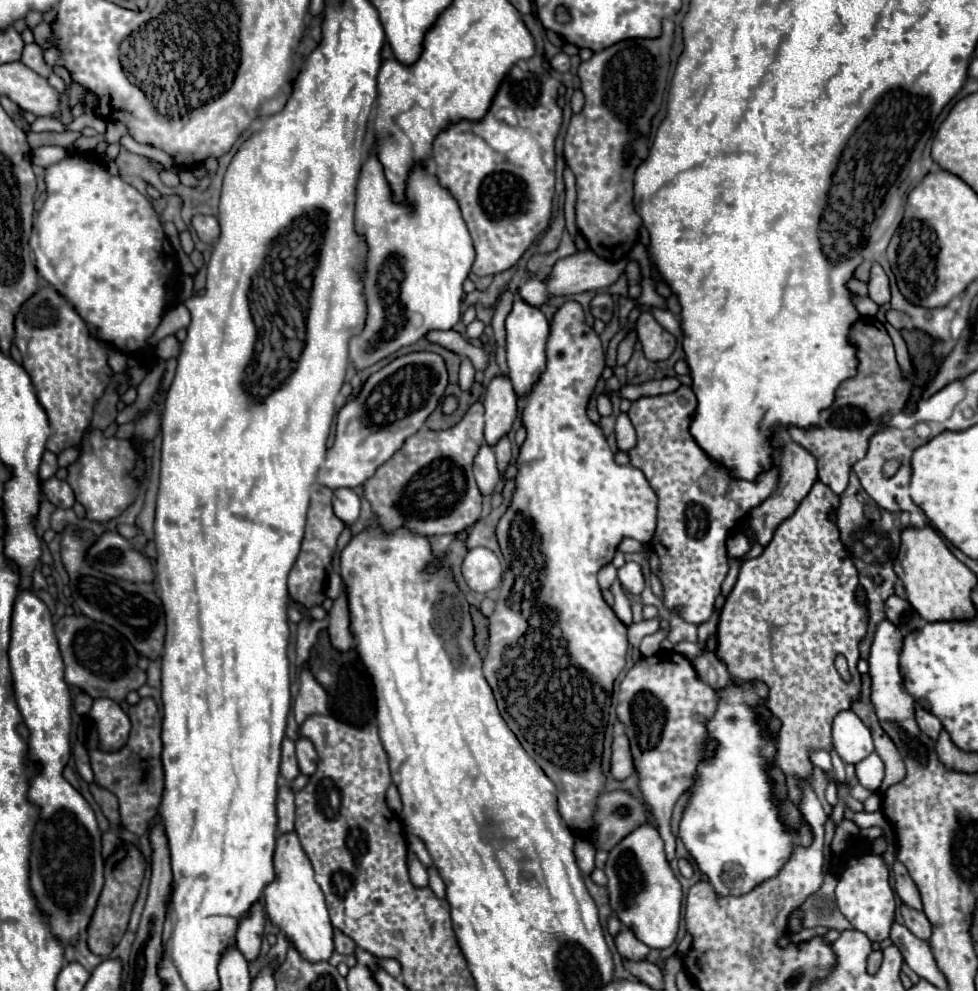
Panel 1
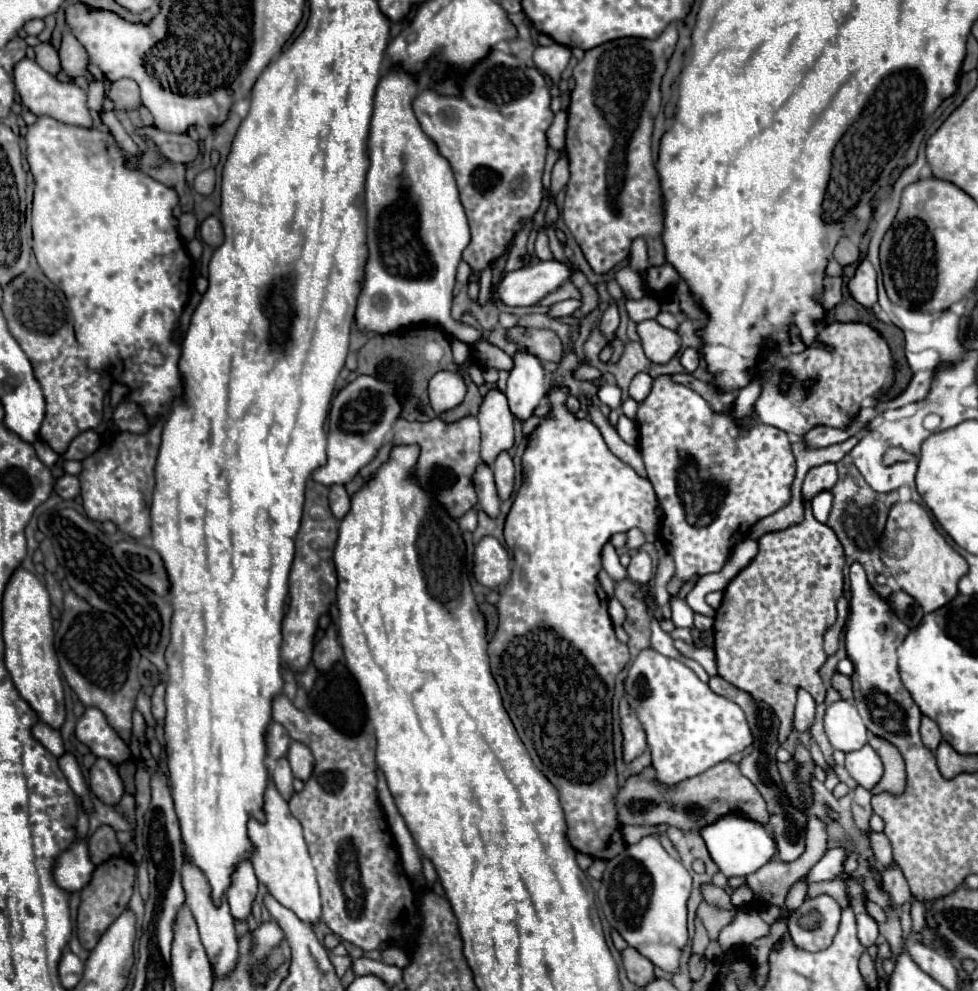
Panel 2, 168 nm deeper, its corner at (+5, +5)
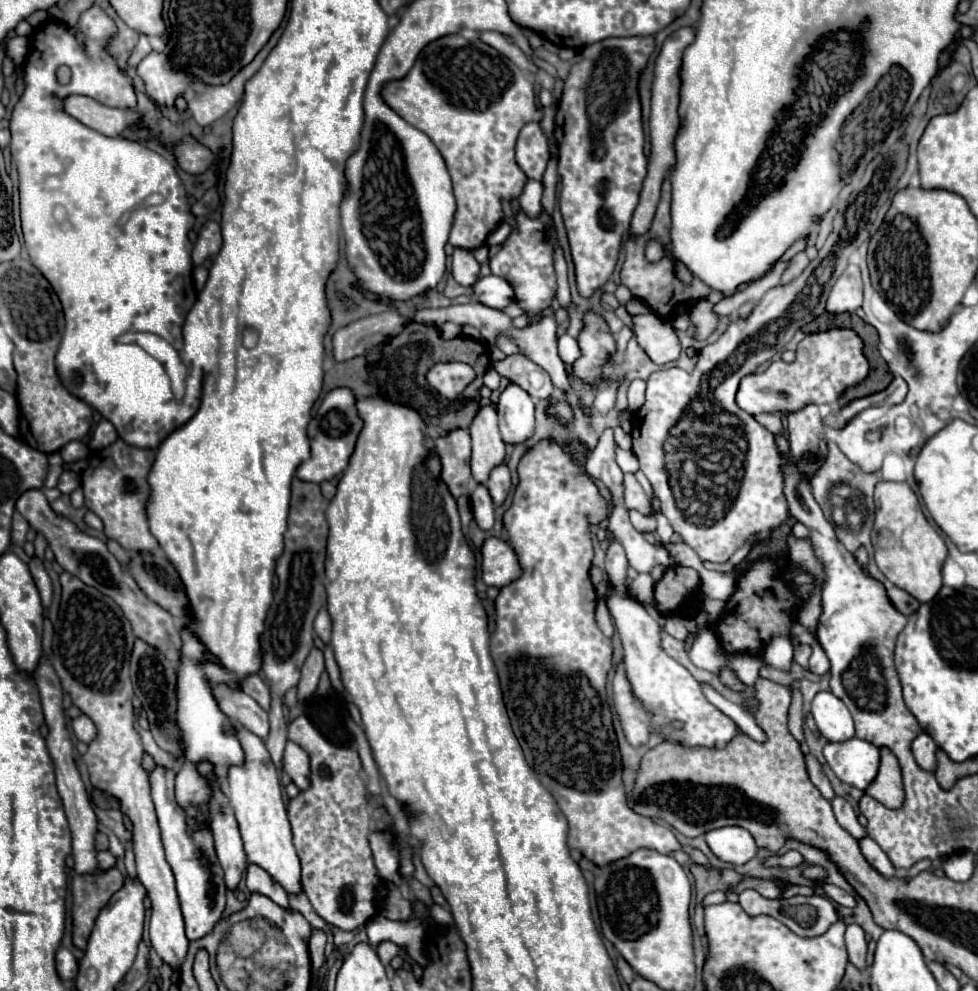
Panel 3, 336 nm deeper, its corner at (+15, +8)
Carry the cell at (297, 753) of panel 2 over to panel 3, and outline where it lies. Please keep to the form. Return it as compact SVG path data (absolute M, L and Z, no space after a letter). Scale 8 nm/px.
M287 742L285 746L283 770L289 774L289 778L297 784L299 790L305 790L309 786L309 756L295 742Z

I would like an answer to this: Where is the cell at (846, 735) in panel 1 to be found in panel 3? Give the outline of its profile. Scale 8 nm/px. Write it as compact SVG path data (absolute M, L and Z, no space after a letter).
M819 692L813 698L811 714L821 736L825 736L829 742L845 742L855 736L851 712L835 694Z

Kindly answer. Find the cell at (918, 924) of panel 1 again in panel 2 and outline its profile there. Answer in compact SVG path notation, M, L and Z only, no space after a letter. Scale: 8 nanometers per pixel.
M893 863L891 867L885 867L881 871L881 879L883 879L883 887L885 891L889 893L891 901L901 907L905 901L911 901L911 891L909 891L909 885L907 885L907 879L903 875L903 871L899 869L897 863Z

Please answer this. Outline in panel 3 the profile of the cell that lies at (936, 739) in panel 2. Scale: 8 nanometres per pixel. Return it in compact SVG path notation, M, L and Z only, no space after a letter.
M919 732L919 736L913 740L913 756L917 760L917 764L923 768L923 770L929 770L933 772L935 768L935 750L937 750L937 744L933 742L933 738L925 732Z

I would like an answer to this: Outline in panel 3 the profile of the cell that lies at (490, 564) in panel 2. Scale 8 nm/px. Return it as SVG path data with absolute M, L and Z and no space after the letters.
M487 538L481 546L481 556L481 578L487 586L503 588L521 574L513 548L499 538Z

